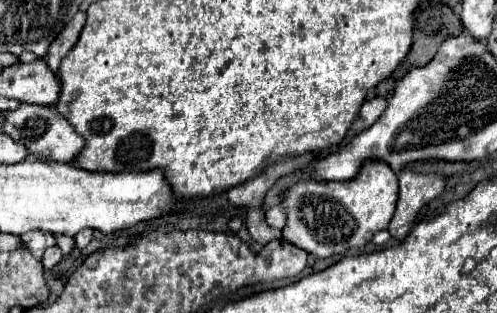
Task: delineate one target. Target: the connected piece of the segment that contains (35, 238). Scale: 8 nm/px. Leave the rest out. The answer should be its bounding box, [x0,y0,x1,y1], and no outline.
[20,231,56,261]

